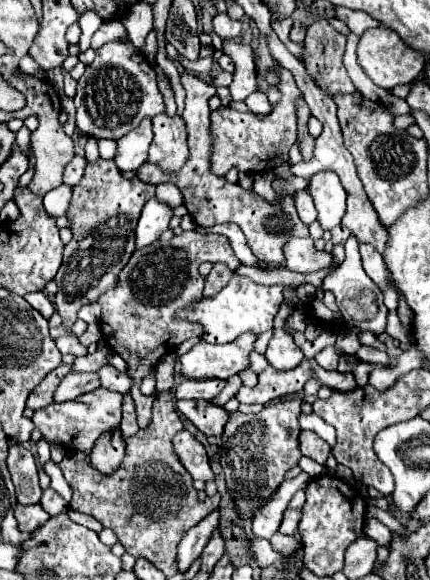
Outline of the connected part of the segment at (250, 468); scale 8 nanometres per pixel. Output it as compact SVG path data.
M296 397L270 403L258 415L244 415L240 411L228 413L230 421L222 433L220 465L226 473L226 487L242 517L252 517L254 511L284 481L284 473L298 465L298 459L302 457L298 449L300 405L302 399Z

